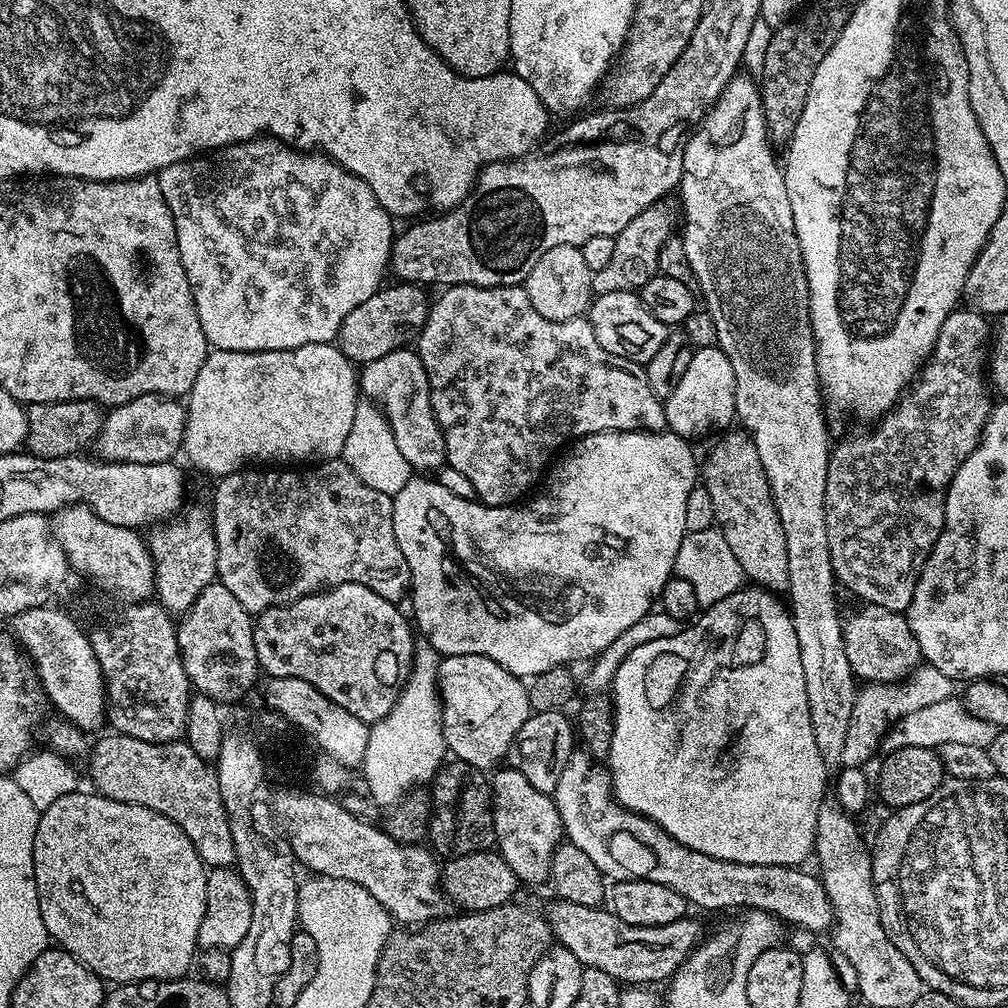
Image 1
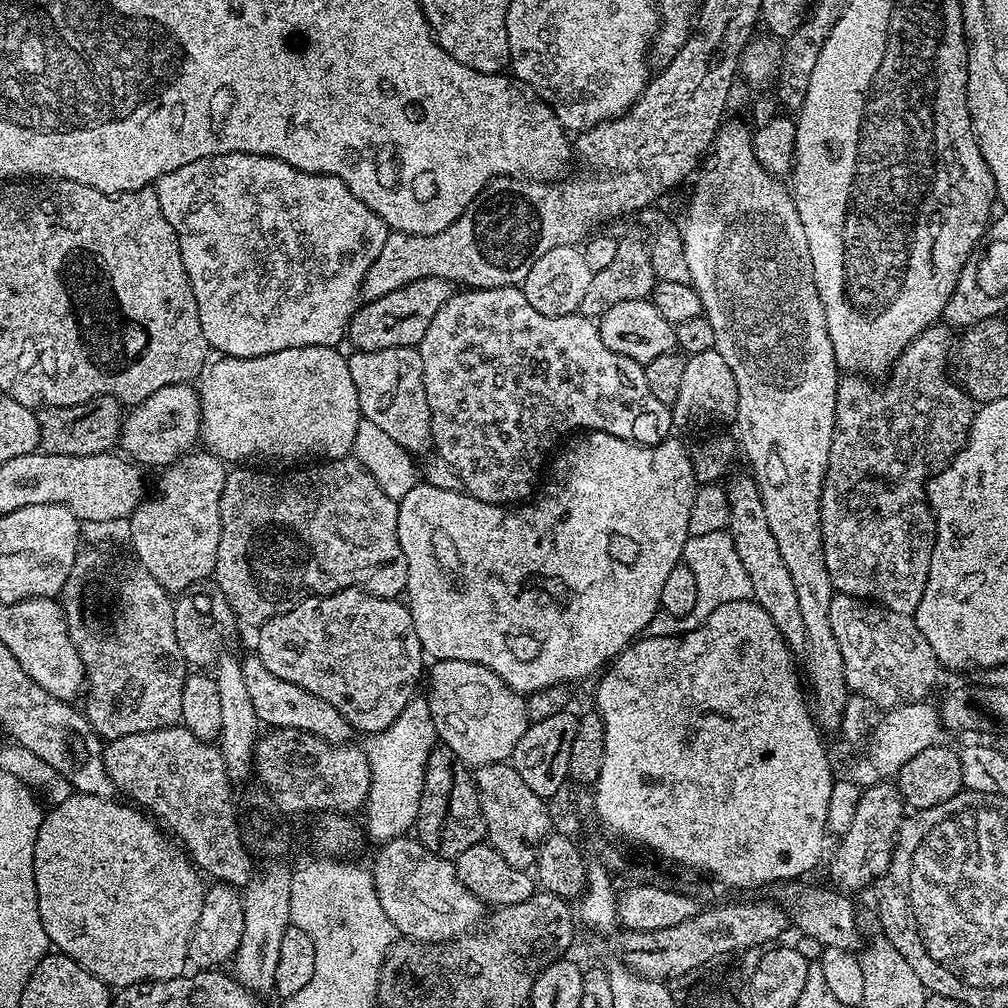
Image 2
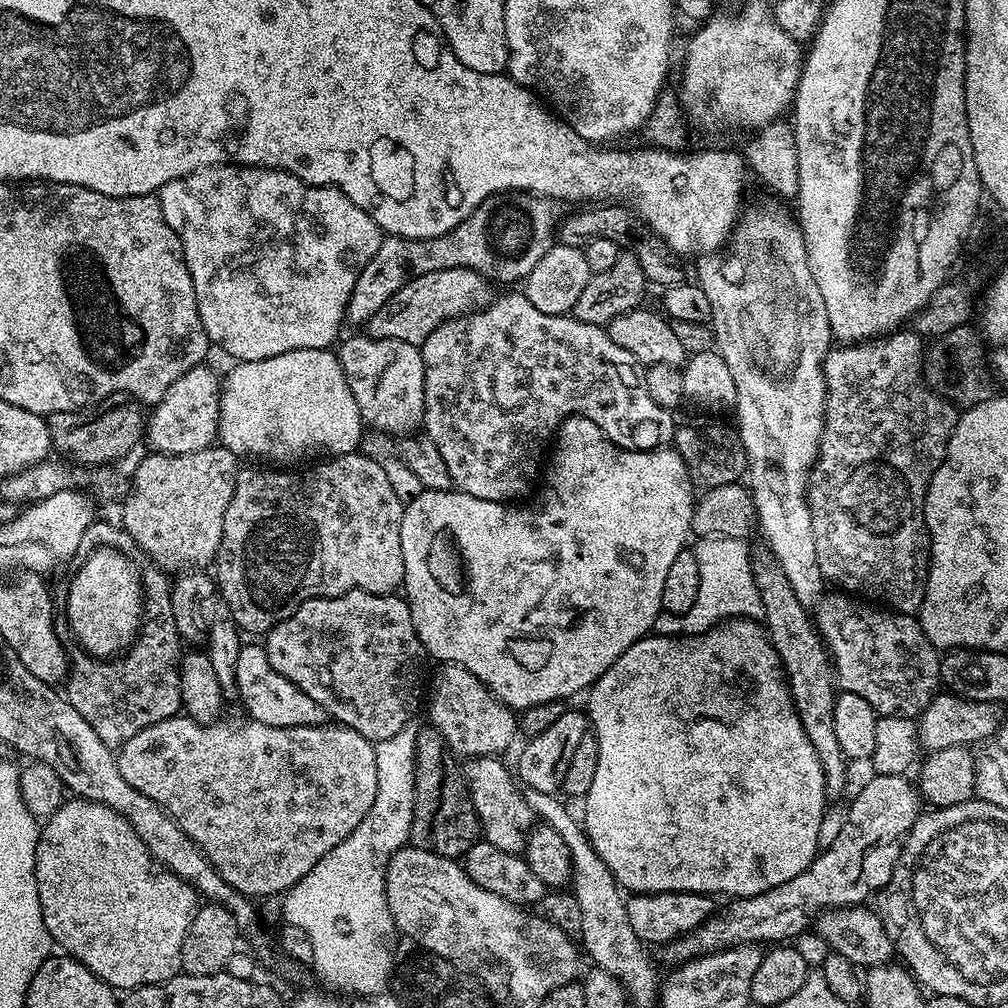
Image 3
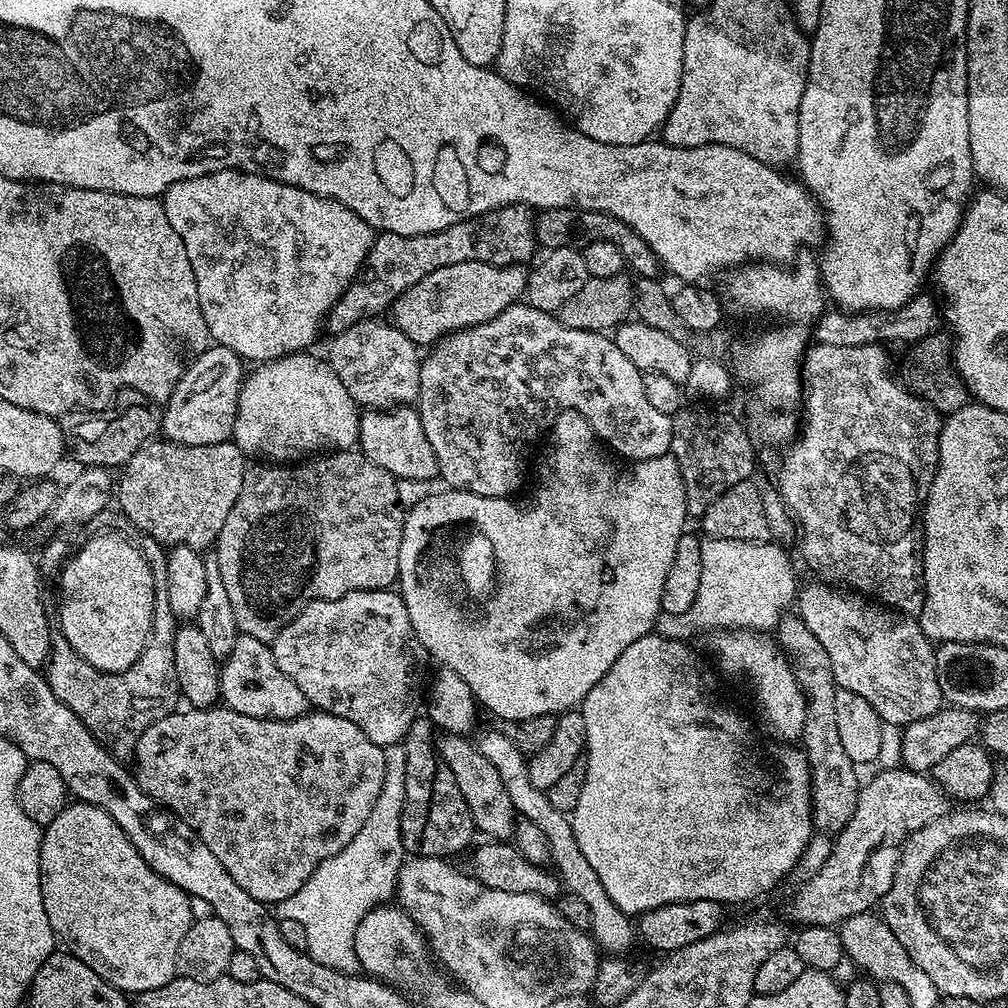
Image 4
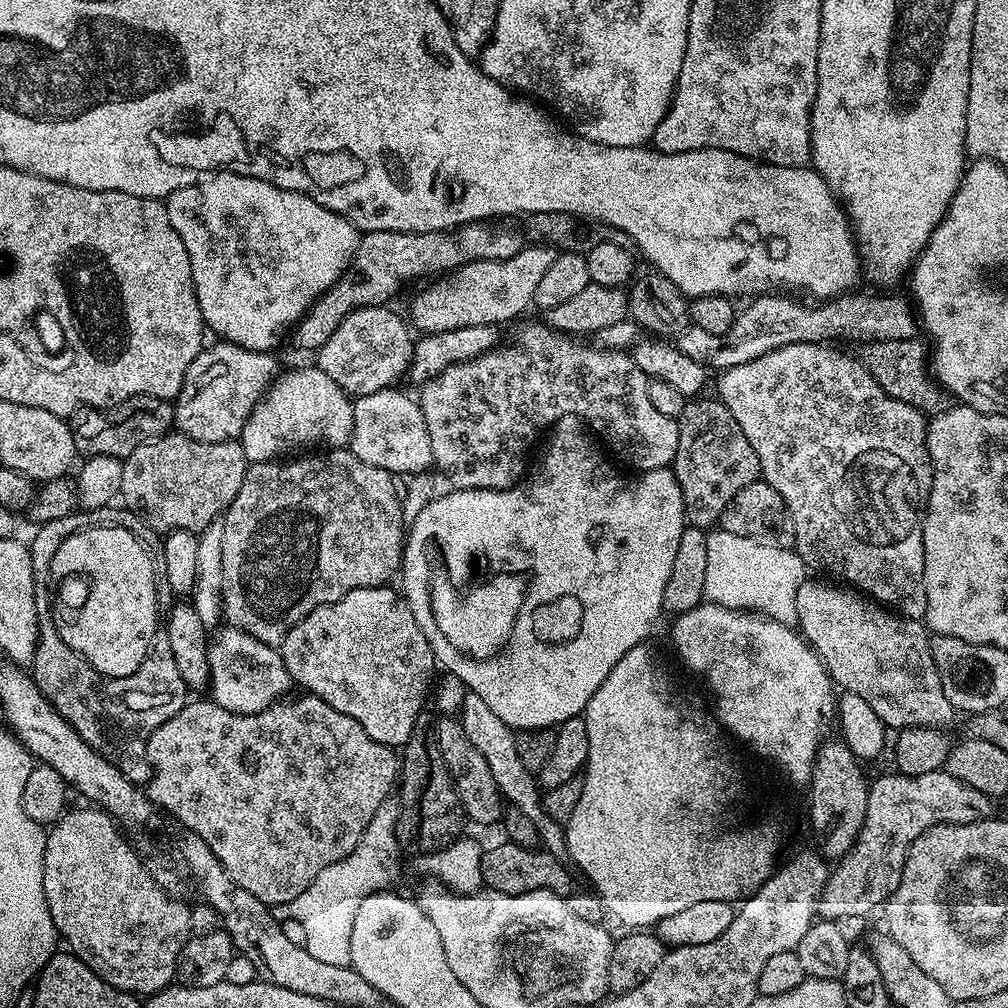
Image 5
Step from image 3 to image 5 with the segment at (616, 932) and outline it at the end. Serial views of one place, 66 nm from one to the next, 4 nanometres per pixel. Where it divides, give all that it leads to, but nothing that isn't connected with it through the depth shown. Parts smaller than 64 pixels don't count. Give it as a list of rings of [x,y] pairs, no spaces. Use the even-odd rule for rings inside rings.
[[[473,692],[465,695],[458,711],[458,719],[462,730],[466,730],[466,738],[480,751],[482,758],[486,758],[486,763],[490,766],[490,774],[494,774],[494,782],[498,786],[500,795],[511,807],[522,810],[522,814],[526,814],[526,818],[534,822],[543,851],[549,852],[551,856],[567,857],[565,825],[546,814],[541,785],[533,772],[526,770],[525,764],[522,763],[514,729],[506,726],[506,722],[502,722],[502,718],[498,718],[498,714],[494,714],[494,710],[490,710],[490,706],[486,706],[486,702],[482,702],[482,698],[478,698],[478,694]]]

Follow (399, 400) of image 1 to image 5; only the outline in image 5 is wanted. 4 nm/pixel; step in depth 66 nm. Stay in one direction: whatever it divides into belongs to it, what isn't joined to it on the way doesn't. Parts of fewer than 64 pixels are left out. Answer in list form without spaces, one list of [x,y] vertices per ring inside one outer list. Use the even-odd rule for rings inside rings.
[[[370,306],[354,310],[354,314],[342,318],[338,330],[334,330],[334,334],[330,334],[330,339],[315,353],[315,367],[330,374],[330,378],[334,378],[334,382],[338,382],[338,386],[344,389],[349,397],[374,394],[383,388],[399,385],[401,383],[399,380],[409,375],[412,367],[414,336],[410,331],[409,321],[405,317],[403,320],[398,313],[391,312],[390,309],[388,306]]]

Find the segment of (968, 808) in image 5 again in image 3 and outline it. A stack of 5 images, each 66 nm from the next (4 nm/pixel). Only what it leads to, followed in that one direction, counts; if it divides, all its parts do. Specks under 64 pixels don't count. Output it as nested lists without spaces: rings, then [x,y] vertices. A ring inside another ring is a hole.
[[[904,774],[873,775],[872,780],[861,786],[856,801],[847,805],[848,817],[838,839],[823,849],[811,866],[802,870],[798,878],[774,886],[774,890],[729,899],[728,908],[721,907],[694,931],[663,945],[668,966],[685,964],[695,956],[720,952],[739,944],[772,946],[777,942],[792,942],[800,938],[795,936],[802,935],[804,927],[807,924],[809,927],[810,921],[821,912],[829,908],[860,906],[872,895],[873,899],[890,882],[904,846],[904,837],[922,814],[920,789],[908,778]]]

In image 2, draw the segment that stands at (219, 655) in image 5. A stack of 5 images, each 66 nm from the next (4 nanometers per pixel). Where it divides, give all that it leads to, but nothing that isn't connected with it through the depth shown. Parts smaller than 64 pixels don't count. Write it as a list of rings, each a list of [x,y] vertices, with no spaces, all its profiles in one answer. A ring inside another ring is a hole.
[[[249,654],[248,657],[243,657],[242,679],[246,681],[246,691],[250,693],[254,714],[258,714],[261,725],[267,726],[269,729],[293,728],[299,732],[309,732],[318,738],[329,740],[331,744],[343,744],[353,739],[352,725],[346,722],[346,718],[342,718],[342,714],[338,714],[338,710],[334,710],[334,706],[330,706],[330,702],[318,698],[318,694],[310,694],[310,690],[302,690],[302,686],[294,686],[294,682],[286,682],[282,678],[277,678],[275,674],[270,674],[270,670],[266,670],[266,666],[262,666],[259,656]]]

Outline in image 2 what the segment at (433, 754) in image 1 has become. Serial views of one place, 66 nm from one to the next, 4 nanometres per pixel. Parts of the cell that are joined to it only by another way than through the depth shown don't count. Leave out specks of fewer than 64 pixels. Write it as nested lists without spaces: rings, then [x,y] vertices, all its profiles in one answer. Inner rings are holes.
[[[413,698],[386,730],[371,733],[365,740],[368,741],[363,741],[362,747],[370,766],[370,790],[362,812],[363,827],[367,839],[369,836],[375,842],[397,840],[413,831],[422,798],[427,758],[438,742],[430,706],[424,698]]]

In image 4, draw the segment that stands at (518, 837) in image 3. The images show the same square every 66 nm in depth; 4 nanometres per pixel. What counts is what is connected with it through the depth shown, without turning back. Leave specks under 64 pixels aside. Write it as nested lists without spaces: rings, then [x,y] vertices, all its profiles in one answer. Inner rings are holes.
[[[448,734],[443,738],[445,740],[441,739],[438,744],[439,759],[457,778],[458,787],[466,798],[477,833],[485,832],[488,835],[485,837],[496,842],[507,841],[513,835],[518,817],[510,802],[510,794],[506,794],[506,786],[502,786],[502,777],[498,775],[498,770],[494,770],[488,759],[482,758],[475,743],[467,735]]]

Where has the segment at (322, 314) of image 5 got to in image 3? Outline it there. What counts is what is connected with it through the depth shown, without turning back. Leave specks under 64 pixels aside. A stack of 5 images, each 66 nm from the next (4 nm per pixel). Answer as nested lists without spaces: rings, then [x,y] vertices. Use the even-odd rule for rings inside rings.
[[[499,192],[486,198],[472,211],[454,230],[429,240],[407,240],[401,236],[385,235],[378,246],[378,254],[366,262],[362,274],[358,274],[358,282],[354,282],[354,290],[350,294],[350,302],[344,311],[345,321],[350,325],[367,325],[368,319],[384,305],[391,296],[406,282],[418,278],[422,274],[430,274],[434,270],[450,270],[451,268],[469,268],[482,274],[489,282],[502,280],[508,284],[511,280],[523,281],[538,266],[538,258],[552,248],[554,237],[558,232],[557,201],[547,196],[535,196],[533,192]]]

